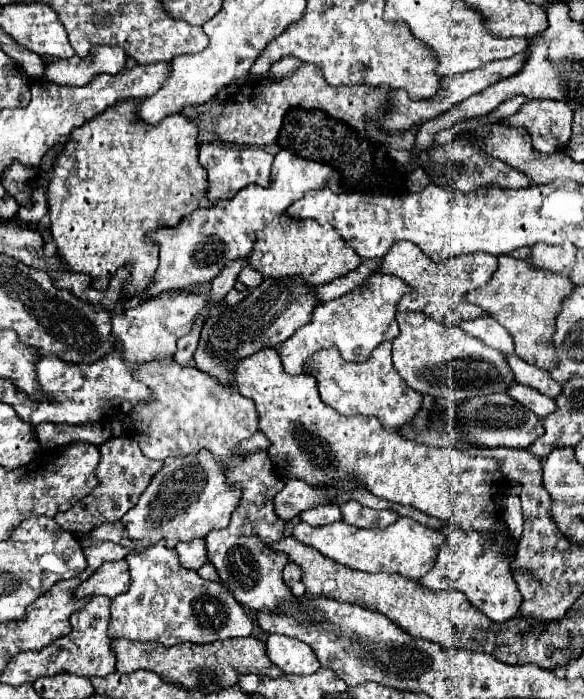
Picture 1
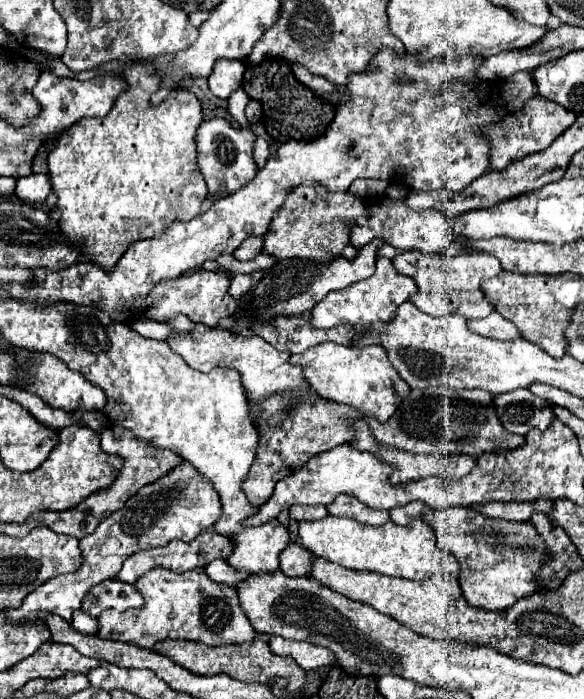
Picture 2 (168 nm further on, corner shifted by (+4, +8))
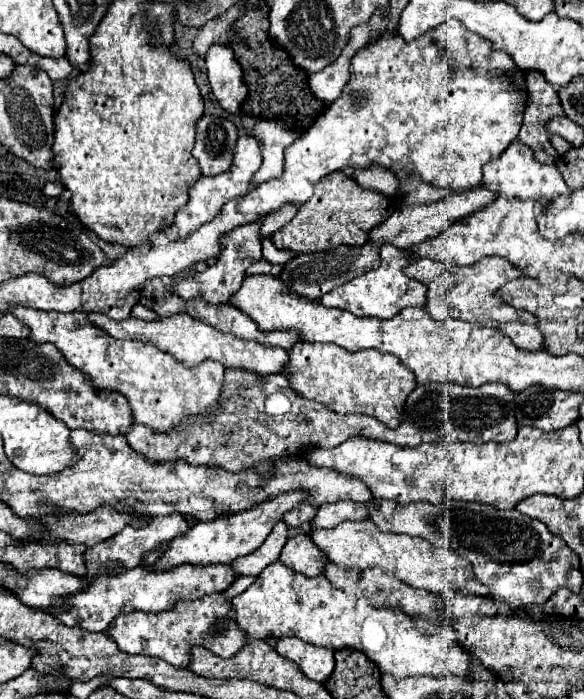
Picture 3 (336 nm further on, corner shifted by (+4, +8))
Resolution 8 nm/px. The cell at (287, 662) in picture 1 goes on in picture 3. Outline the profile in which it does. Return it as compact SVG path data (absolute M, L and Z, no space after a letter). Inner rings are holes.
M280 638L276 644L276 652L296 662L302 668L302 672L316 682L324 682L334 670L332 650L308 644L300 638Z

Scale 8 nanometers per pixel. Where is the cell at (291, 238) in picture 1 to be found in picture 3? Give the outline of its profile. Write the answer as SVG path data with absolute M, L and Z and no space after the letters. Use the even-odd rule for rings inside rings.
M334 172L320 180L314 196L298 208L296 216L286 226L272 234L272 244L280 250L290 250L296 254L332 250L336 246L364 246L370 230L380 226L394 212L394 208L396 202L392 198L364 190L356 180L342 172Z

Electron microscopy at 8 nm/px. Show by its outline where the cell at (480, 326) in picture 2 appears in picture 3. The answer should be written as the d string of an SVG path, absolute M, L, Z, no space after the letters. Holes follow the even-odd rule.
M508 322L508 324L500 324L498 328L506 336L510 336L512 342L518 348L524 348L524 350L542 350L542 346L544 346L540 330L536 326L532 326L532 324L526 324L526 322Z

